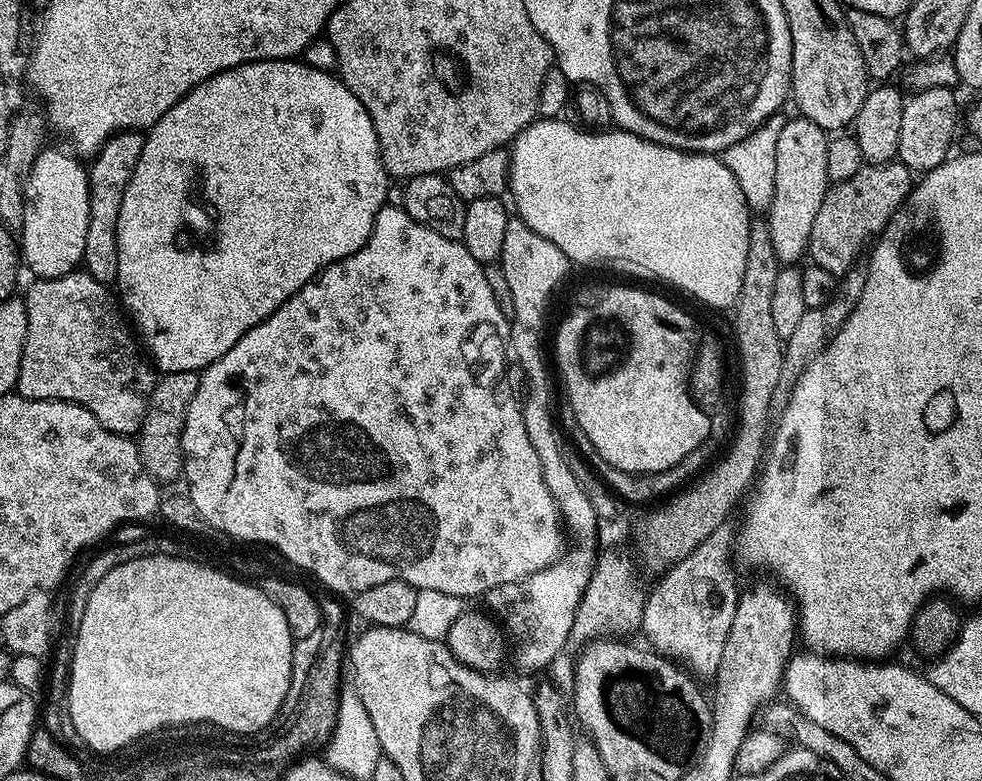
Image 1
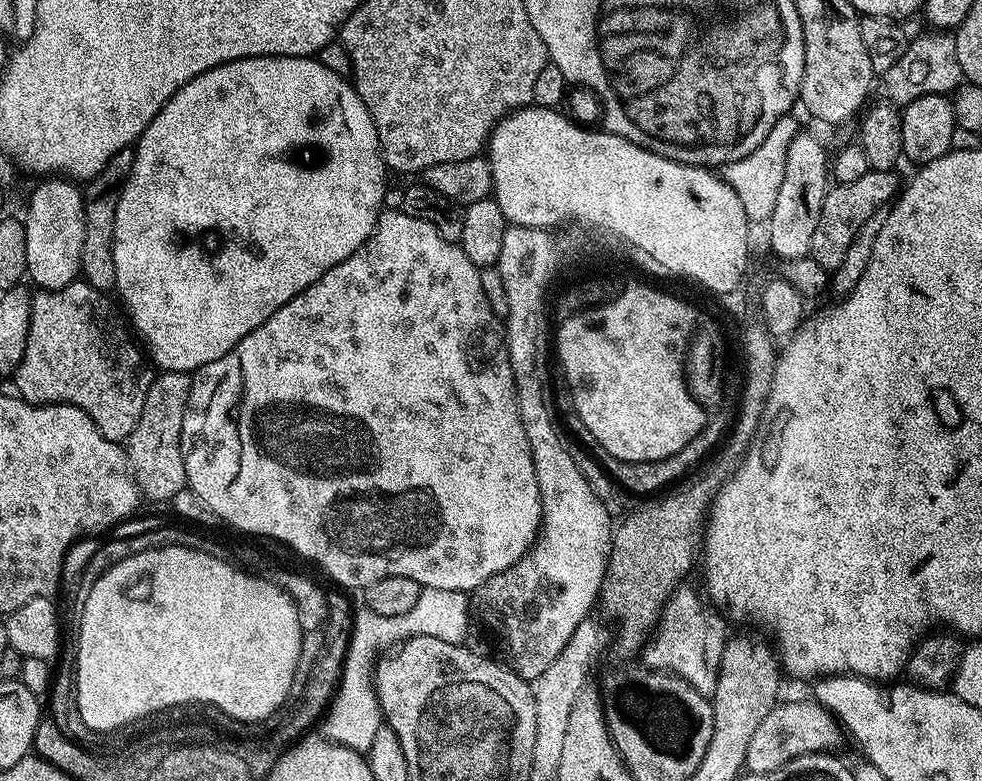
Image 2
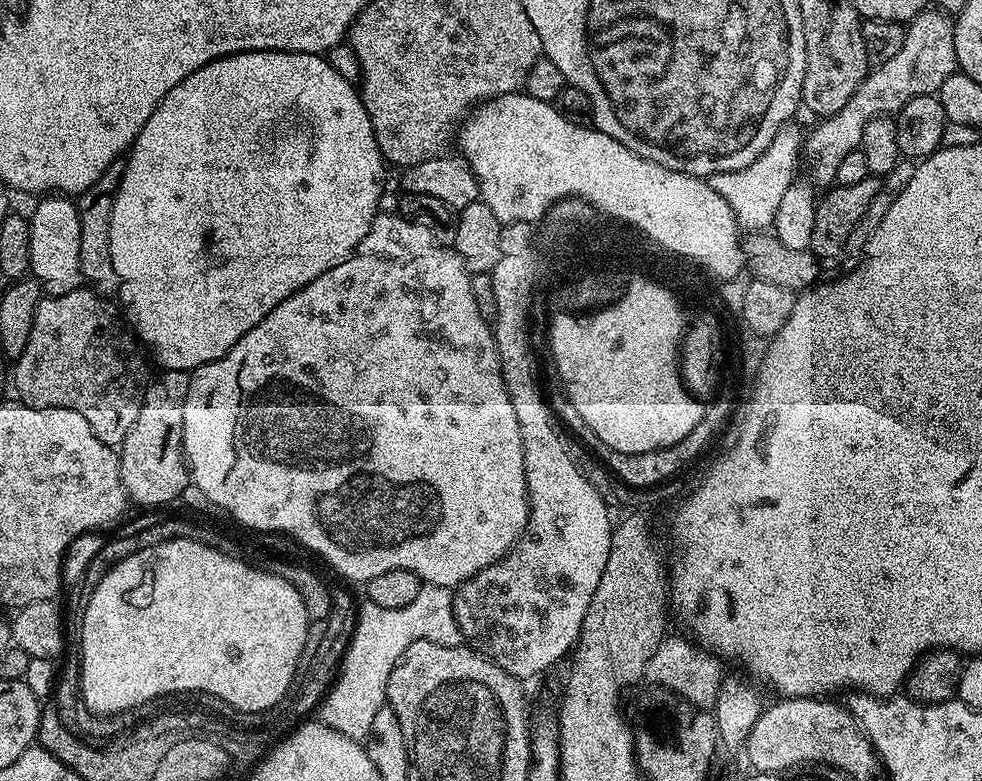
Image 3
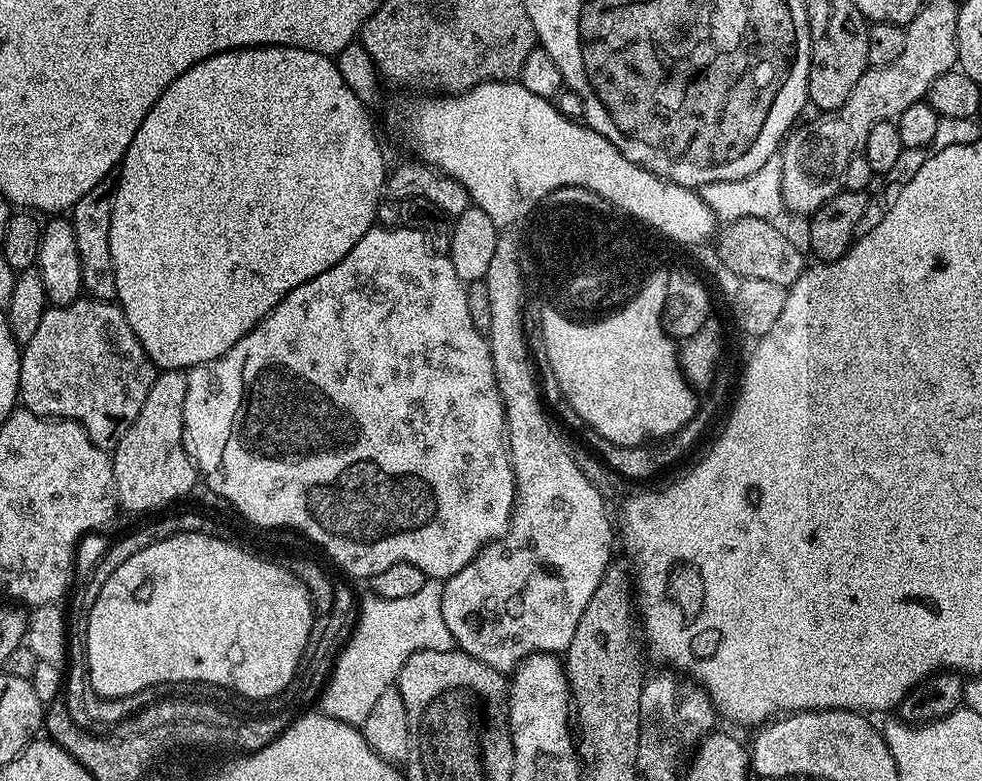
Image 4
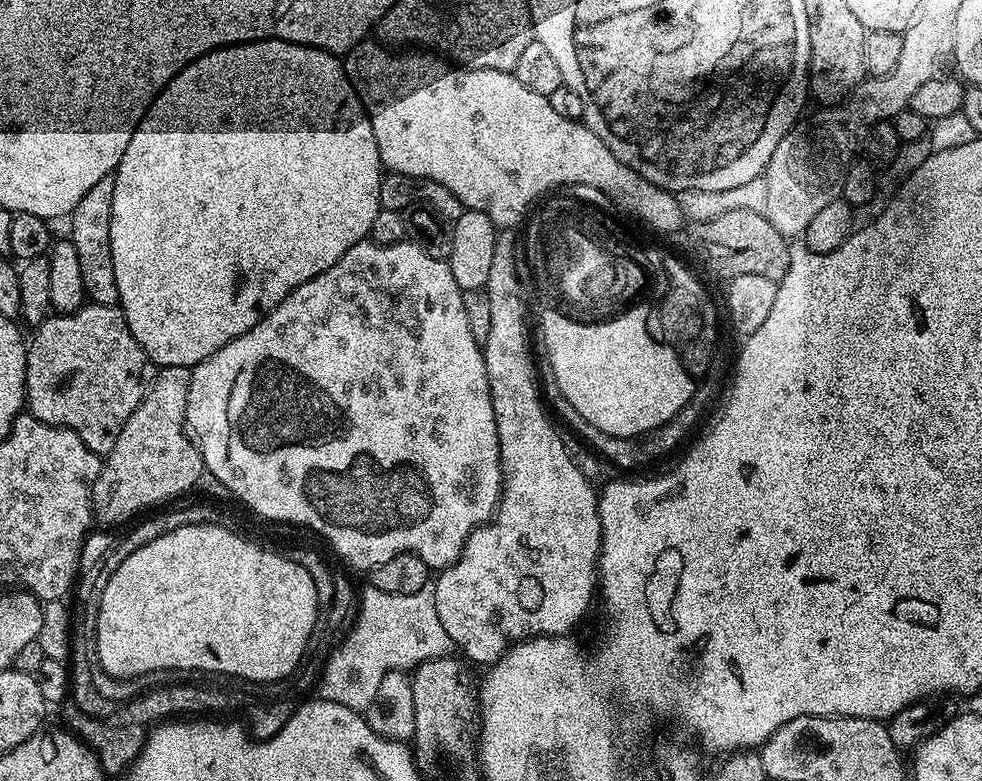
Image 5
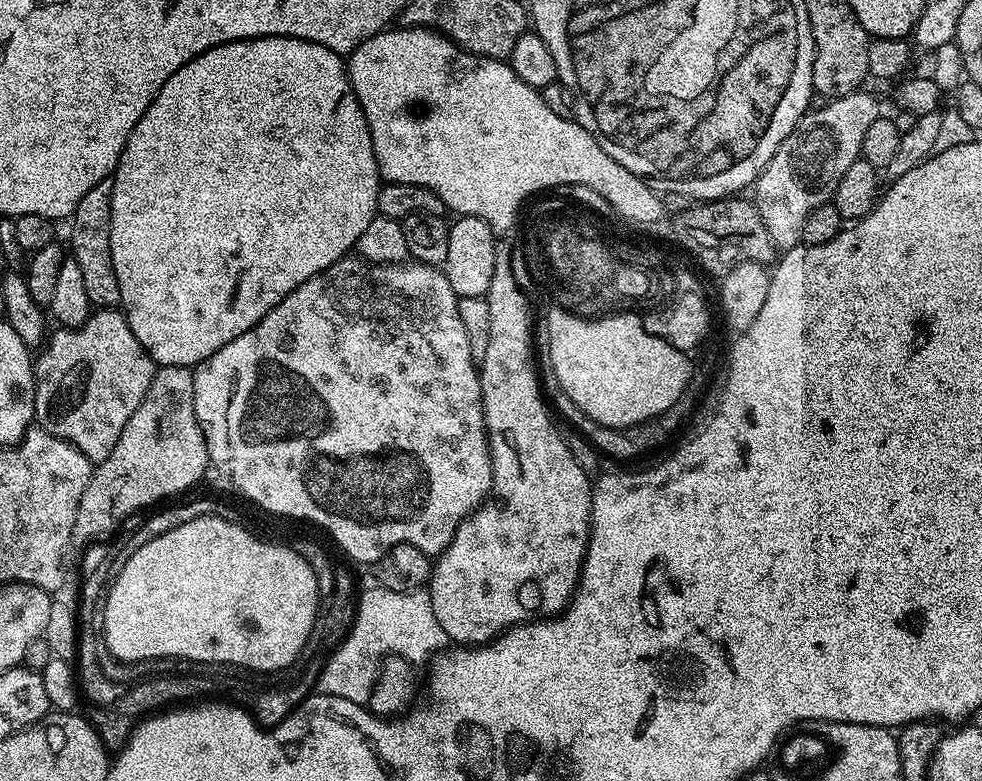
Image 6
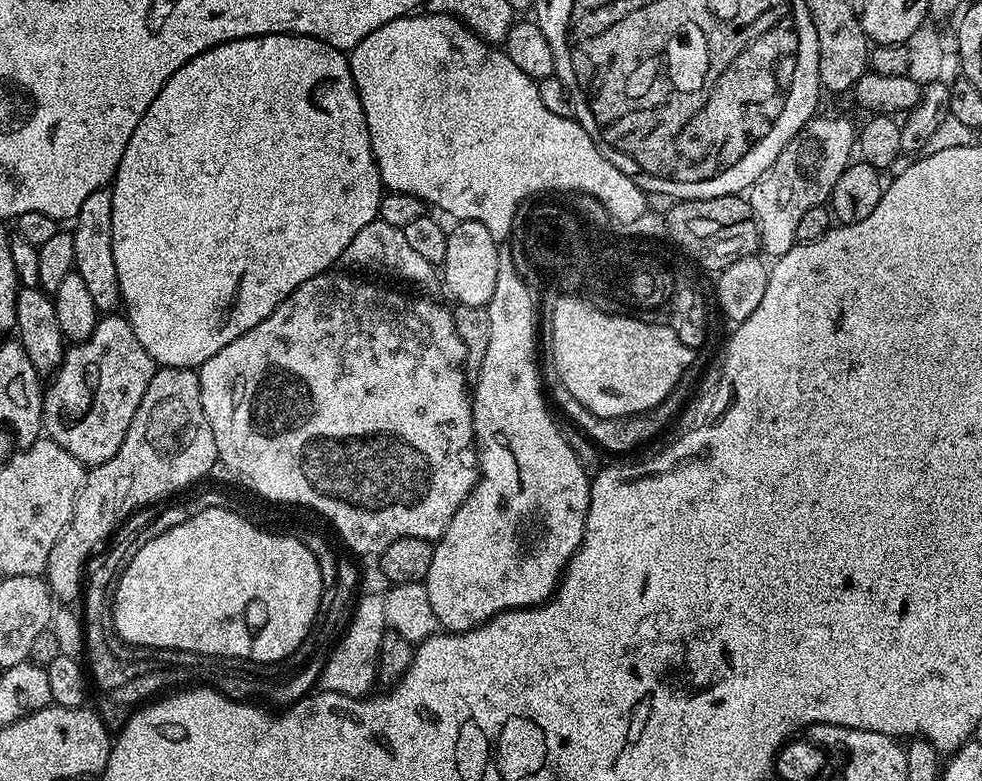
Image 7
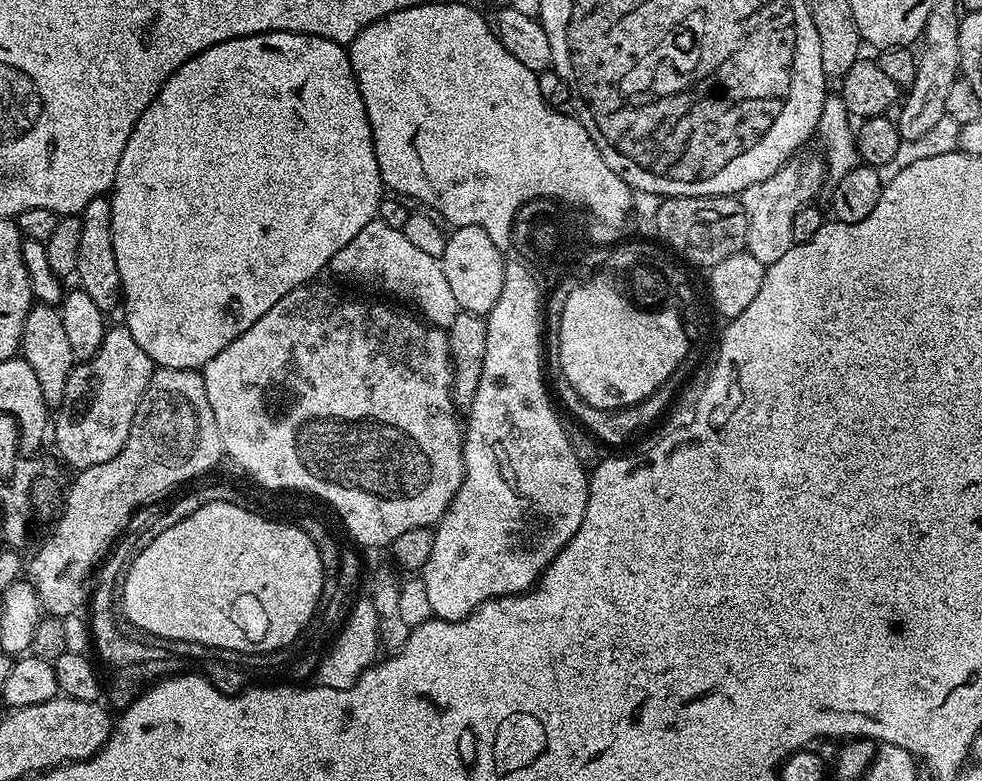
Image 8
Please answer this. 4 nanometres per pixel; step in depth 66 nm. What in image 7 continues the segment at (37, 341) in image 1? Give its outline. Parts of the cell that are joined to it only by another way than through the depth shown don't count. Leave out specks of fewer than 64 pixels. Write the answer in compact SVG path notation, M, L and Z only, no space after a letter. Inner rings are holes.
M101 315L94 326L94 334L90 334L88 340L73 343L65 351L64 361L43 389L43 435L58 442L66 454L74 454L85 466L114 458L157 367L150 354L142 350L142 342L138 342L127 316Z

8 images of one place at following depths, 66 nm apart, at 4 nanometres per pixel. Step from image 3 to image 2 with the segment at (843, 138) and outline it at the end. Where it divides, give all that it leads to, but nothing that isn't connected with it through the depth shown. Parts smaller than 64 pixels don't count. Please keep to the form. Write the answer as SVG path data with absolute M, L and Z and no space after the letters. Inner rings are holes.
M928 30L925 36L920 36L917 40L913 39L908 47L904 49L902 58L898 58L898 62L894 62L894 66L890 66L890 70L883 73L882 80L884 80L884 92L889 96L885 97L896 106L914 102L914 98L922 98L926 94L943 96L955 92L964 80L962 70L958 66L955 35L944 30Z

